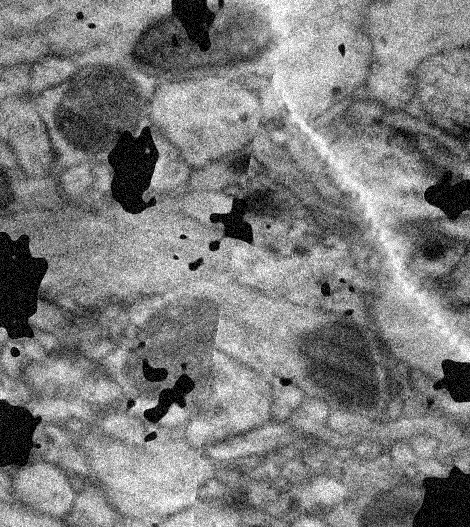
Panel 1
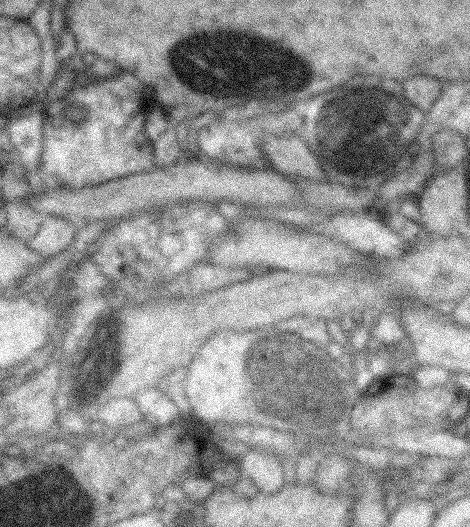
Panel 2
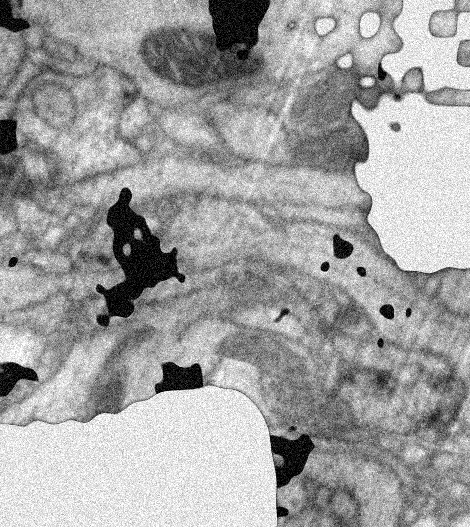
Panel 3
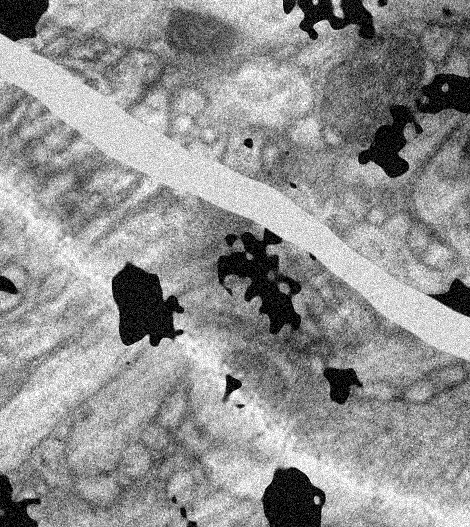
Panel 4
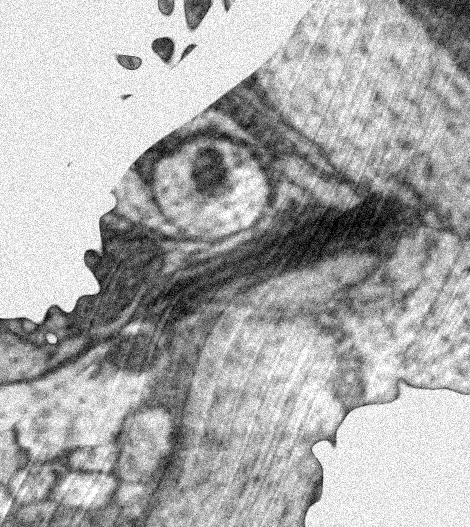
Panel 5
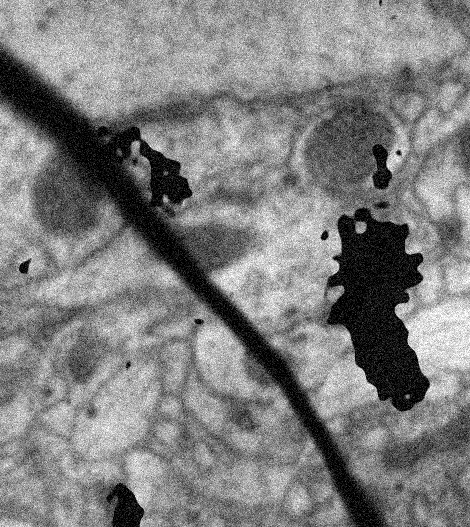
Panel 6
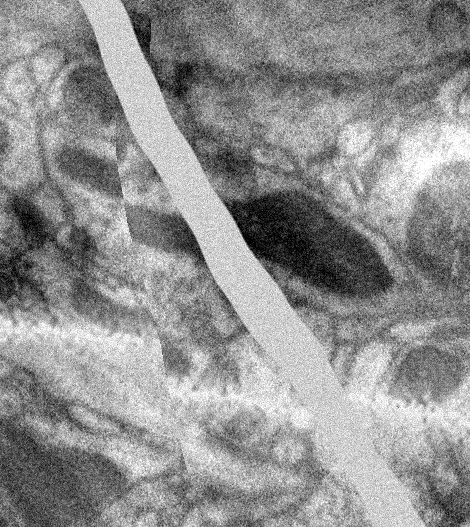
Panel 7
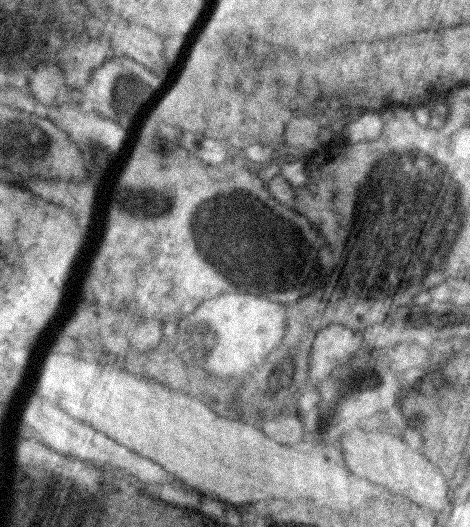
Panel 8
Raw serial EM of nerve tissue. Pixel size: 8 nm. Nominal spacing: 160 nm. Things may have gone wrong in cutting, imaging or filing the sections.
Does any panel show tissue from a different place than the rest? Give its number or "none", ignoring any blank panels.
5

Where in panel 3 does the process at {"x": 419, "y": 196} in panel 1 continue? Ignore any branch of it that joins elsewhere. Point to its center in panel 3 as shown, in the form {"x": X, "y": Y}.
{"x": 92, "y": 145}

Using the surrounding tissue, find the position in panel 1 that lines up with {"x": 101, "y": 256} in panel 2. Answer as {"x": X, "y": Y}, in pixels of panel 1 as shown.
{"x": 358, "y": 270}

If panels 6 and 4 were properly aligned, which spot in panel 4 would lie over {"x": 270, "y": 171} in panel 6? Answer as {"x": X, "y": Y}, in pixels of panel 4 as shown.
{"x": 301, "y": 105}

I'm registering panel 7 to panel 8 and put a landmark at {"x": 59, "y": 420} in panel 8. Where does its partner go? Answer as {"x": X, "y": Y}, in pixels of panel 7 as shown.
{"x": 70, "y": 399}

